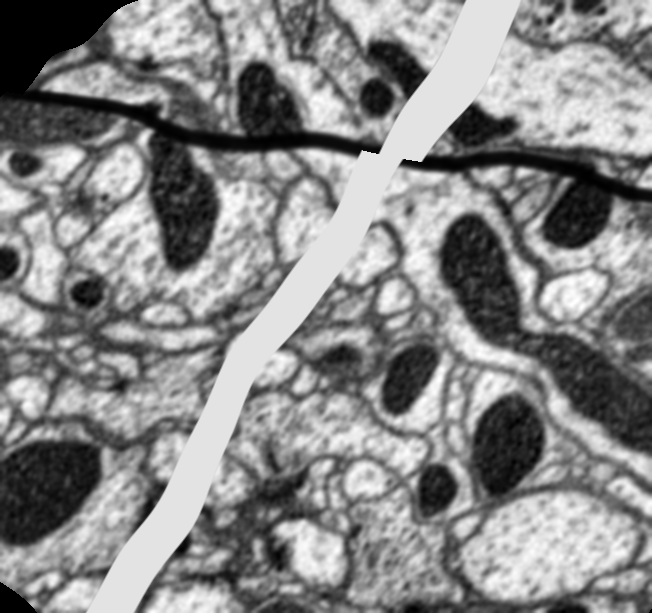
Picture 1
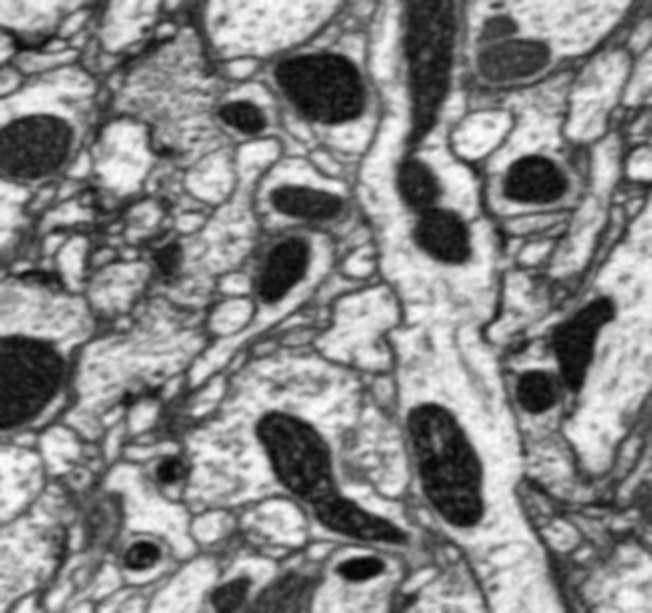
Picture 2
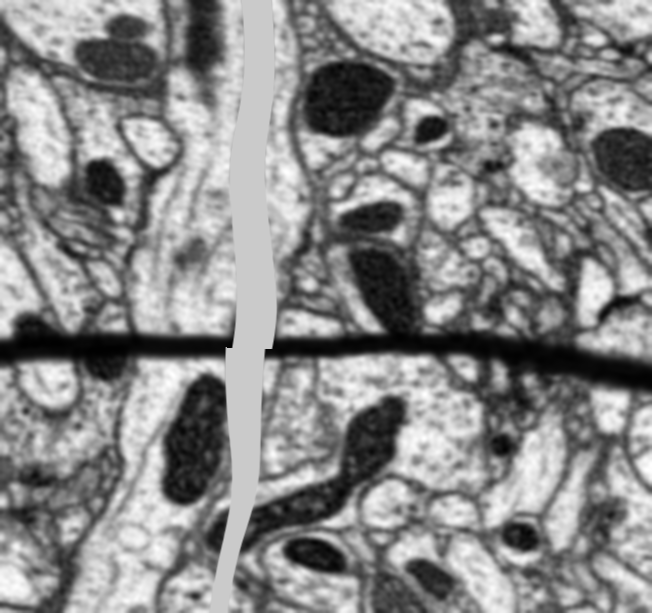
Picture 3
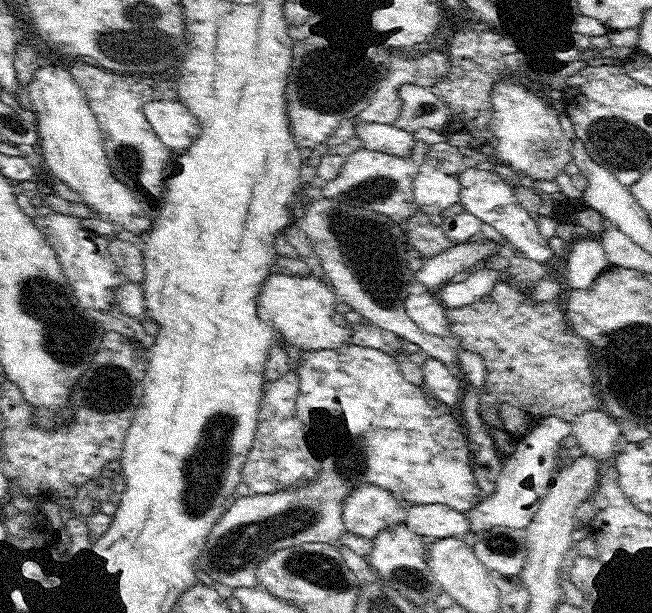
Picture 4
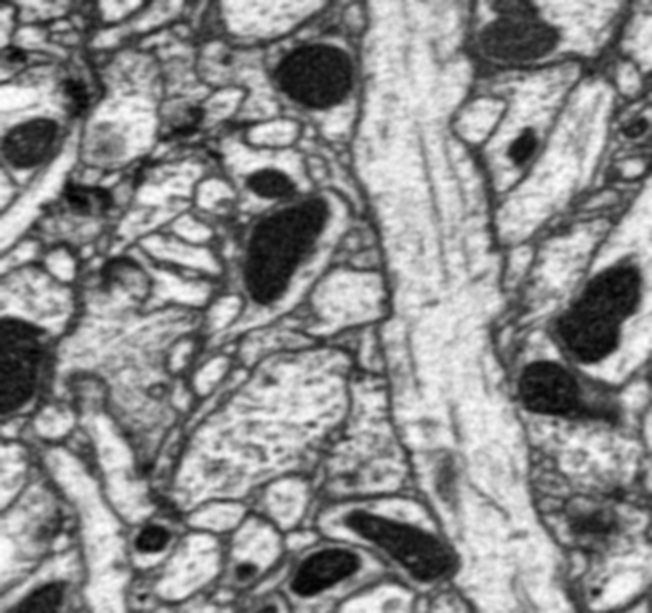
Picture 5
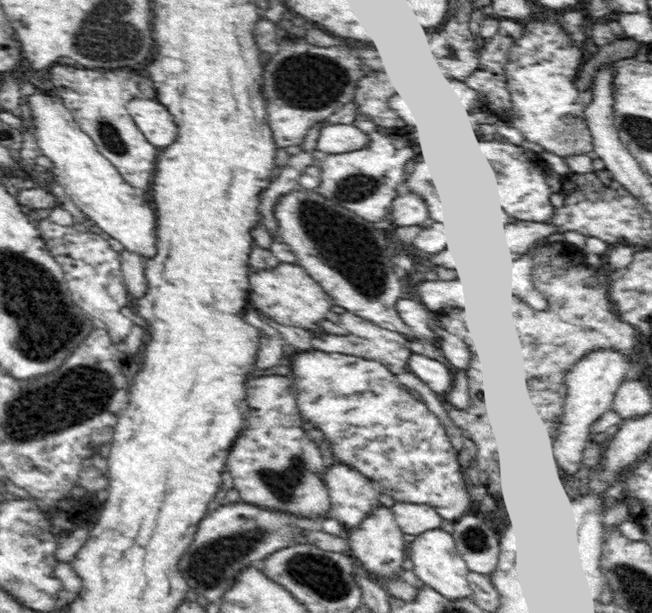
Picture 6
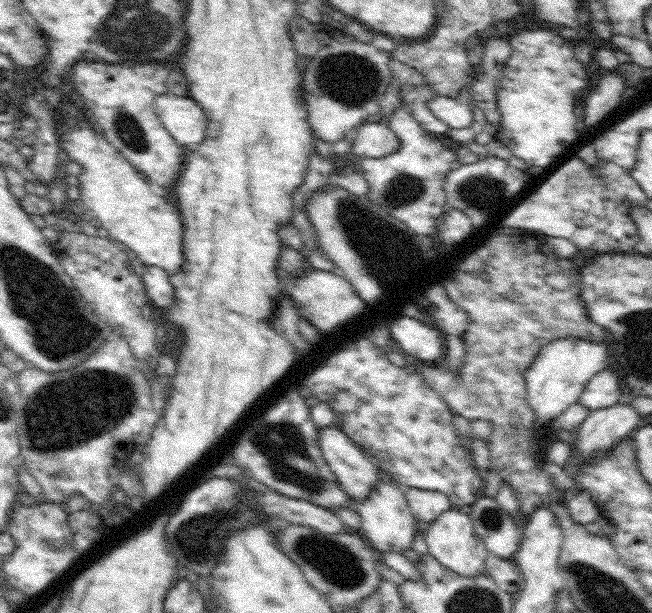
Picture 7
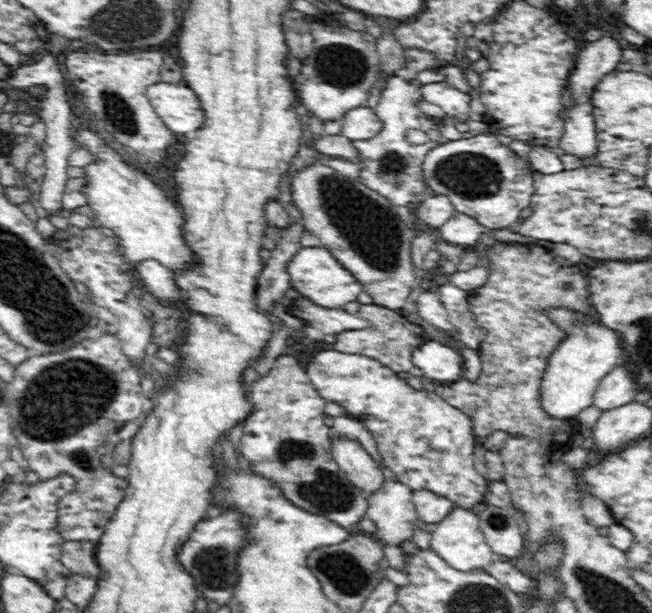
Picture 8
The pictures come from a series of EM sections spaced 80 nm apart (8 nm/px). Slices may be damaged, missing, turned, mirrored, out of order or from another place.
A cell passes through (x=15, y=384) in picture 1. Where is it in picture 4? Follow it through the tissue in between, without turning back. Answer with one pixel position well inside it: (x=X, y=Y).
(x=597, y=432)

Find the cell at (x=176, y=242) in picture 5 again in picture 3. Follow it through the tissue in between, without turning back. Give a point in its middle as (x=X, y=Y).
(x=438, y=310)

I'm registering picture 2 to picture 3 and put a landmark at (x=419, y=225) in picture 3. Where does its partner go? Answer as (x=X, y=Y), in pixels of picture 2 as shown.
(x=244, y=203)

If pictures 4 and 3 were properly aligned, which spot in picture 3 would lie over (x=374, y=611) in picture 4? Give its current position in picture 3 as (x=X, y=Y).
(x=388, y=603)

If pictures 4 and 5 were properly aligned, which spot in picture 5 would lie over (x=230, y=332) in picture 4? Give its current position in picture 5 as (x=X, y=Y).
(x=421, y=332)

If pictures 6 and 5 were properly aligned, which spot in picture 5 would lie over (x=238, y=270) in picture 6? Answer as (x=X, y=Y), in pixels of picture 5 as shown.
(x=396, y=264)

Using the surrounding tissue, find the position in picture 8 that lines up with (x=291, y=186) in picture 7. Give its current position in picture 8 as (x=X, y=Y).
(x=281, y=174)

